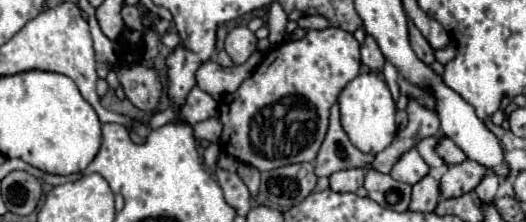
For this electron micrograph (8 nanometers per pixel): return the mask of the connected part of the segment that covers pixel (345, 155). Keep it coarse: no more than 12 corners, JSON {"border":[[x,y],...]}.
{"border":[[338,104],[330,108],[330,126],[314,160],[318,176],[374,158],[362,154],[340,126]]}

